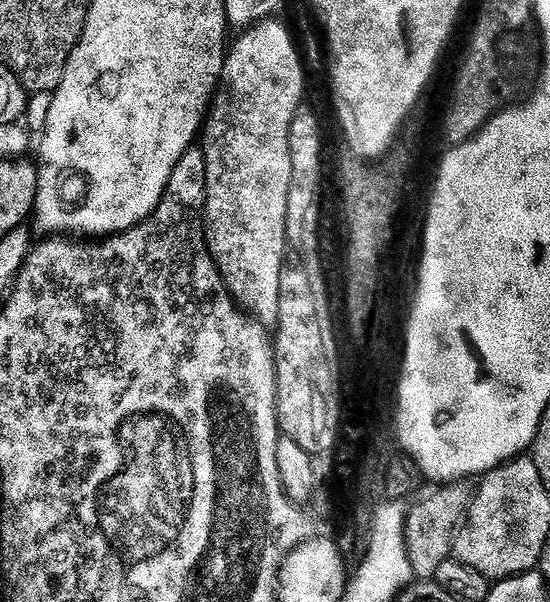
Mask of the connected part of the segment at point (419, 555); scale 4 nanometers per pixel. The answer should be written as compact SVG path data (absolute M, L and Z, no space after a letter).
M459 478L454 482L444 483L444 488L436 487L424 500L420 500L406 513L407 520L403 524L404 542L407 544L408 558L412 562L412 570L414 575L420 581L431 582L436 579L441 564L446 560L452 559L455 550L455 540L459 536L459 532L467 524L467 515L471 509L471 503L475 501L475 493L477 491L476 481L471 478Z

